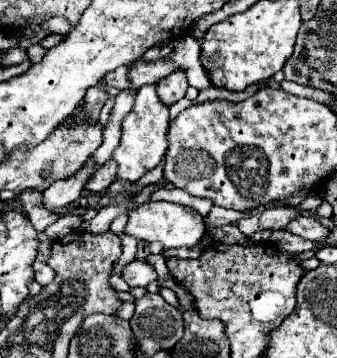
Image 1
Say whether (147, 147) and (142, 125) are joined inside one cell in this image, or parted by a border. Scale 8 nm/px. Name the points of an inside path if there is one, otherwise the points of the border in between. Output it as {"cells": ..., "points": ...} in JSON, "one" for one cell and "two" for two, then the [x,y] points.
{"cells":"one","points":[[142,136]]}

